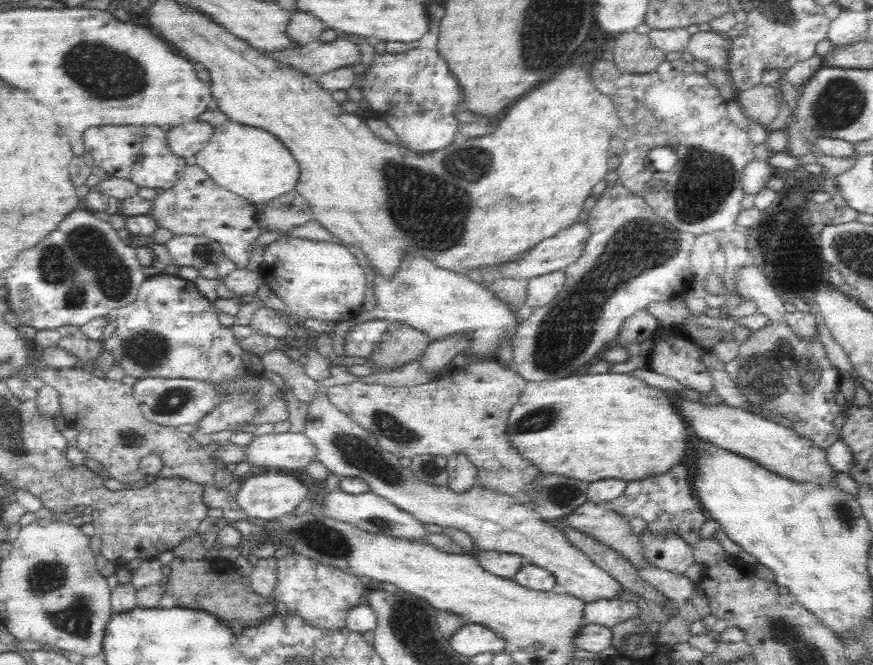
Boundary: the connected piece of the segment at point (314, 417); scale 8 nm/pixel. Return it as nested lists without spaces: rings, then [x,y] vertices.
[[[333,366],[332,376],[324,382],[317,382],[317,399],[309,404],[303,431],[316,449],[316,458],[330,474],[364,480],[370,492],[385,498],[423,524],[438,524],[466,533],[477,551],[513,552],[523,556],[528,564],[551,572],[566,594],[583,600],[586,605],[597,600],[618,599],[626,591],[585,552],[576,548],[561,530],[544,523],[533,508],[516,502],[512,496],[484,489],[478,484],[467,493],[456,494],[447,486],[420,482],[410,468],[400,465],[397,456],[386,452],[367,430],[340,412],[326,397],[328,386],[348,385],[354,380],[358,378],[352,376],[345,366]]]

